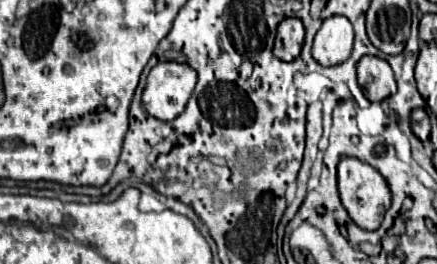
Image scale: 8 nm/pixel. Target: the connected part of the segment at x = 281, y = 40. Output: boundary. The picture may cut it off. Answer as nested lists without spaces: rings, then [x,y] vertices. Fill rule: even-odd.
[[[289,17],[281,21],[275,37],[275,49],[273,49],[275,57],[281,61],[297,59],[303,47],[303,37],[305,37],[305,29],[299,19]]]

